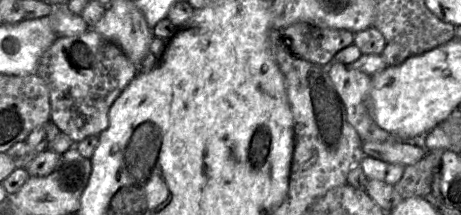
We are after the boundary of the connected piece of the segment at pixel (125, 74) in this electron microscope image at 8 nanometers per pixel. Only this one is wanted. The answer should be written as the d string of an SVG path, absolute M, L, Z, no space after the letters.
M89 29L80 35L58 37L39 60L36 74L49 88L50 120L76 145L107 128L111 105L138 71L117 44Z

